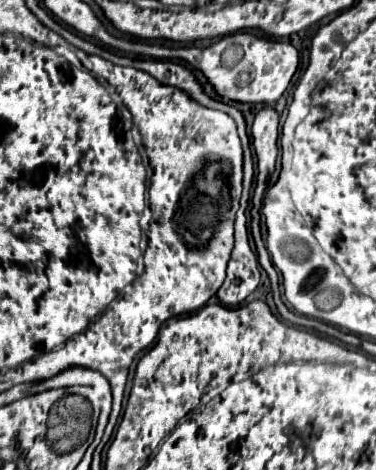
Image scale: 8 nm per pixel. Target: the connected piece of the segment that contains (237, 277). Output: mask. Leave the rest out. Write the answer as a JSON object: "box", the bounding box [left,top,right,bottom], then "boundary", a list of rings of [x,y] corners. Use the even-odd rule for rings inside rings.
{"box":[218,185,260,305],"boundary":[[[244,185],[244,193],[242,193],[242,203],[240,203],[240,211],[236,215],[236,243],[234,243],[234,251],[228,263],[228,275],[224,285],[218,289],[218,297],[222,303],[226,305],[238,305],[242,303],[260,283],[260,265],[256,255],[250,251],[250,243],[248,243],[248,229],[246,229],[246,205],[248,205],[248,195],[250,193],[250,185]]]}

